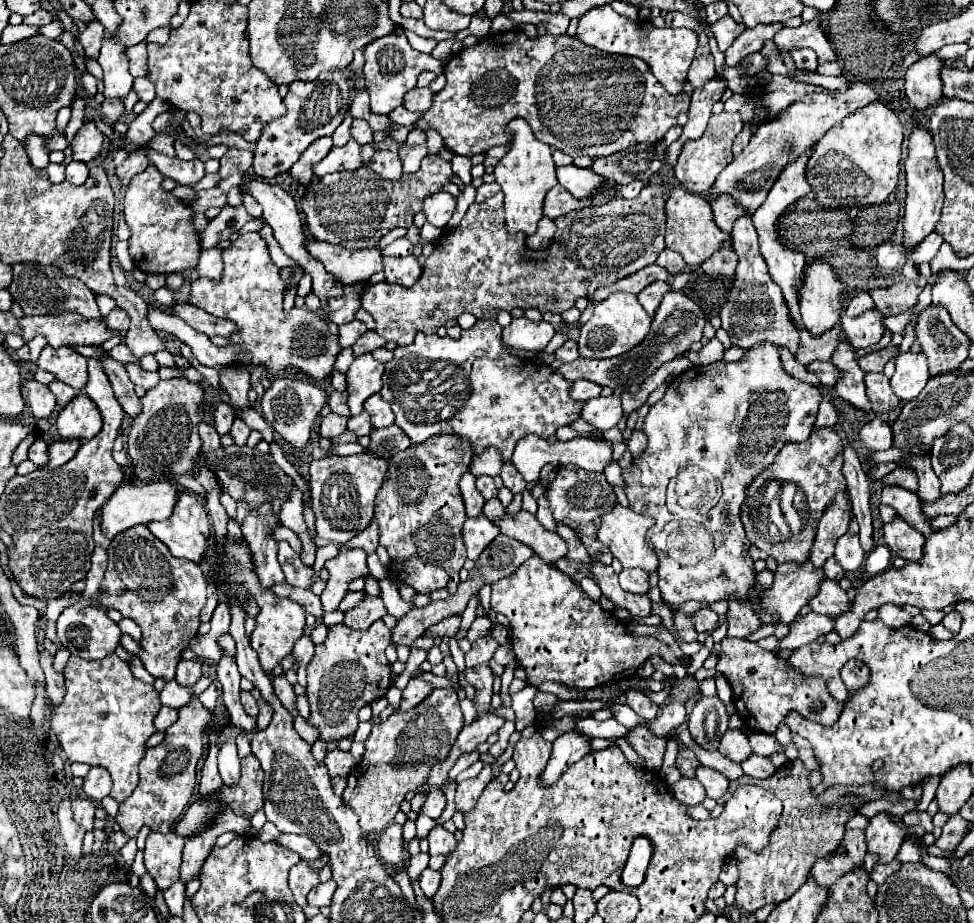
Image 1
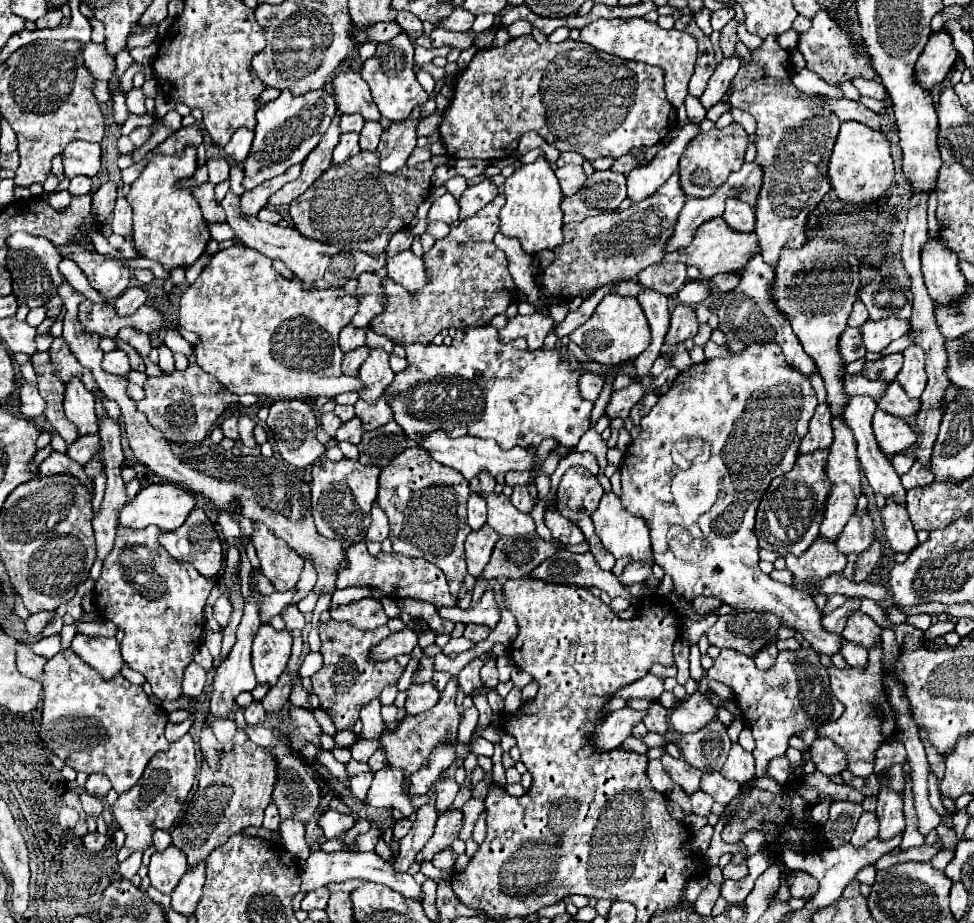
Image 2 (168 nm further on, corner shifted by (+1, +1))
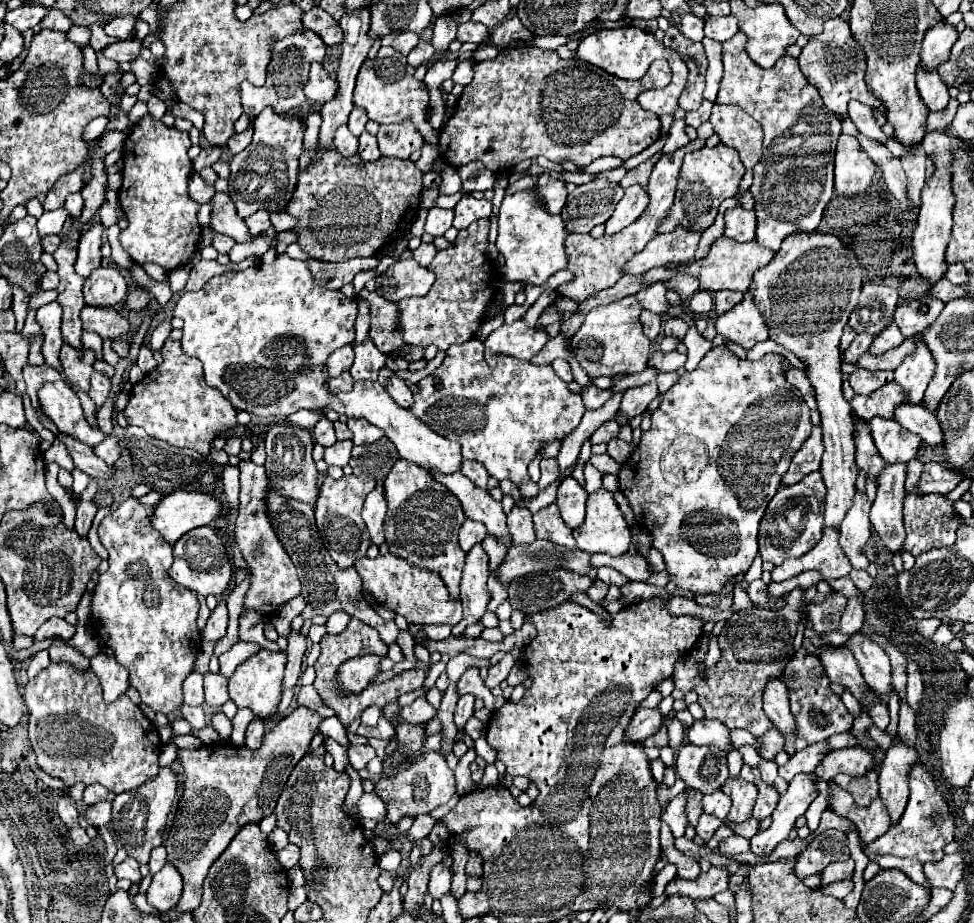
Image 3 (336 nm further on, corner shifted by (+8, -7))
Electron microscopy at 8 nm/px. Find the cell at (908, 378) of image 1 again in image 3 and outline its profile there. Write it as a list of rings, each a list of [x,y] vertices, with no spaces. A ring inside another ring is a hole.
[[[916,340],[916,350],[908,354],[894,370],[894,382],[908,392],[910,404],[920,404],[928,382],[934,376],[934,358],[924,346],[924,340]]]

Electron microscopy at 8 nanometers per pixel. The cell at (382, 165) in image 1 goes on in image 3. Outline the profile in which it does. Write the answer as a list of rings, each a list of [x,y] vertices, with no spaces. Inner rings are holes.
[[[412,122],[380,126],[376,138],[382,156],[402,158],[402,160],[410,158],[410,154],[414,150],[420,150],[424,144],[422,134],[416,130],[416,126],[412,126]]]

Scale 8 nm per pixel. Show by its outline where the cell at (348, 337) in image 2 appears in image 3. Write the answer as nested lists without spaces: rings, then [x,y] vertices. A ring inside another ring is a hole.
[[[346,344],[346,346],[338,348],[338,350],[334,350],[334,352],[330,354],[328,362],[326,362],[328,376],[336,378],[336,376],[340,376],[342,372],[350,370],[350,366],[352,366],[352,358],[354,358],[354,354],[352,354],[352,346],[350,346],[350,344]]]

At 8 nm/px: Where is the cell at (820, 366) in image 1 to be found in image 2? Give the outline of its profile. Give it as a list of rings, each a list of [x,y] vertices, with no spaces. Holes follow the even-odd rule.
[[[847,374],[847,378],[843,378],[843,390],[847,390],[849,396],[865,394],[865,396],[871,396],[877,400],[885,388],[887,388],[887,382],[883,382],[883,380],[871,382],[871,380],[863,378],[861,374]]]

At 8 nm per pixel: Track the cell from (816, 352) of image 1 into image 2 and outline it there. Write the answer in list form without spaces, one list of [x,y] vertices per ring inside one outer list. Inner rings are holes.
[[[845,328],[839,338],[839,354],[843,354],[843,362],[853,362],[865,356],[865,346],[859,328]]]

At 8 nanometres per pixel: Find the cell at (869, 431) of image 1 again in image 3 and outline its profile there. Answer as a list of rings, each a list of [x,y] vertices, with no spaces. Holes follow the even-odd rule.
[[[872,418],[870,428],[880,456],[884,458],[884,462],[890,462],[890,464],[910,462],[922,444],[922,440],[916,434],[904,430],[896,420]]]

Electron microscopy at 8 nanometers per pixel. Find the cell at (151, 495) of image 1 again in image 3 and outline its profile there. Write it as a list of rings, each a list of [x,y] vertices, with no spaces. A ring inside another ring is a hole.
[[[178,490],[162,498],[152,516],[152,526],[176,544],[186,532],[208,526],[222,516],[222,504],[212,494]]]

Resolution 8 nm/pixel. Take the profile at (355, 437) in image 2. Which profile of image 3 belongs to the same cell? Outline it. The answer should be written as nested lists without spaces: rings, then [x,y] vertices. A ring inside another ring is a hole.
[[[350,440],[336,442],[334,446],[326,448],[324,460],[326,460],[326,464],[334,464],[334,466],[344,468],[348,464],[348,460],[350,460],[350,450],[352,450],[352,442]]]

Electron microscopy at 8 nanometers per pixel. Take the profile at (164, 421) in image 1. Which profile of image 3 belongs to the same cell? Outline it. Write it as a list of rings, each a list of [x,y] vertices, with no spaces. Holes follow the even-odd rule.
[[[166,340],[162,346],[164,362],[146,374],[130,392],[130,402],[124,410],[126,422],[138,424],[148,436],[164,440],[178,448],[192,448],[204,458],[210,454],[212,440],[236,426],[236,408],[214,388],[204,382],[200,360],[182,352],[180,342]]]

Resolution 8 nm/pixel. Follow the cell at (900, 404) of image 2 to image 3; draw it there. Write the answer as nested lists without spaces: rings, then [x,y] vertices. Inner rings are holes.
[[[912,404],[898,406],[894,420],[900,422],[912,434],[920,434],[920,438],[930,446],[940,446],[944,442],[938,418],[932,412],[924,410],[922,406],[912,406]]]

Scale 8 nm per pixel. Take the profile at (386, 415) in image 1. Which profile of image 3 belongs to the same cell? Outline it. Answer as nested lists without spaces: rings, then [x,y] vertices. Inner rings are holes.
[[[348,418],[348,428],[352,430],[354,434],[354,444],[360,446],[360,444],[372,444],[372,442],[378,442],[380,438],[384,438],[384,432],[376,426],[372,426],[370,422],[364,422],[364,420],[358,420],[358,418]]]

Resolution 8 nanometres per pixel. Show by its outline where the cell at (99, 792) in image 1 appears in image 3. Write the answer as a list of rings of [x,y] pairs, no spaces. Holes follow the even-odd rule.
[[[90,784],[90,786],[84,790],[84,804],[92,806],[92,804],[96,804],[96,802],[100,802],[100,800],[106,800],[106,796],[108,796],[108,790],[106,790],[104,786],[100,786],[100,784]]]

